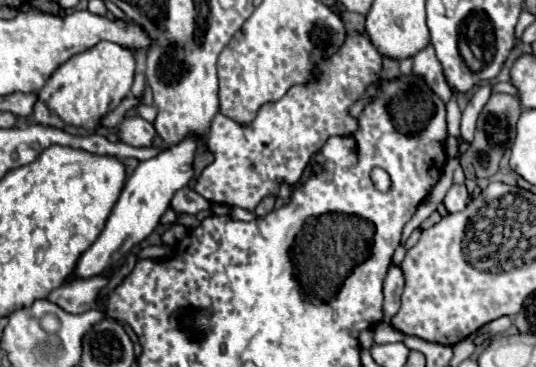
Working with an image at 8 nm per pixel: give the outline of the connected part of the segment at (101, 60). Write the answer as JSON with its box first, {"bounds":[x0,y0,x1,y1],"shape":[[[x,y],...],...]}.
{"bounds":[34,42,136,136],"shape":[[[98,42],[96,46],[92,46],[92,50],[74,54],[68,62],[64,62],[64,66],[60,66],[52,74],[46,86],[38,92],[38,102],[34,106],[34,122],[42,126],[72,126],[70,128],[72,134],[82,134],[82,136],[92,134],[94,130],[76,128],[76,126],[98,126],[100,116],[114,110],[128,96],[134,82],[134,74],[136,74],[136,58],[132,50],[124,50],[124,46],[116,42]]]}

